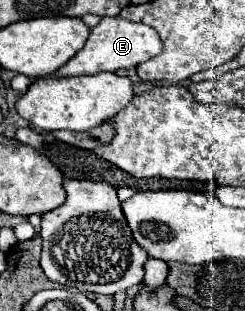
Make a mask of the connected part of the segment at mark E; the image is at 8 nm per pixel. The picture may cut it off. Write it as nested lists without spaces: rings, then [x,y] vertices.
[[[103,17],[99,21],[99,25],[91,29],[91,35],[89,35],[85,47],[75,57],[71,57],[71,61],[65,63],[63,69],[59,69],[53,75],[73,77],[73,75],[93,75],[99,71],[131,69],[131,67],[137,67],[137,65],[145,63],[147,59],[159,55],[161,47],[163,47],[163,41],[161,41],[157,29],[153,29],[151,25],[127,21],[123,17]]]

